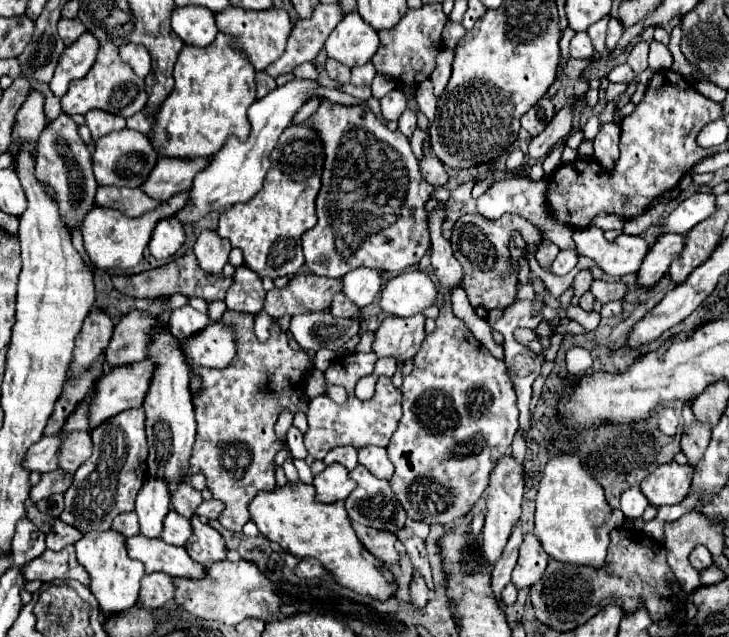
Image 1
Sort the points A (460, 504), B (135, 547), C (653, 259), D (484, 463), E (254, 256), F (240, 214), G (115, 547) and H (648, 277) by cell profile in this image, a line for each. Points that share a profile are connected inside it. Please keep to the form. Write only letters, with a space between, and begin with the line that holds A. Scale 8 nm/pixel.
A D
B
C H
E F
G

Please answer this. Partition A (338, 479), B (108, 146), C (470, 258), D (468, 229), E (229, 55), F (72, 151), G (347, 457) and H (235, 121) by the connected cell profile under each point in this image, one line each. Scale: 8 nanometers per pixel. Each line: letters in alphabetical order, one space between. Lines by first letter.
A
B
C D
E H
F
G

